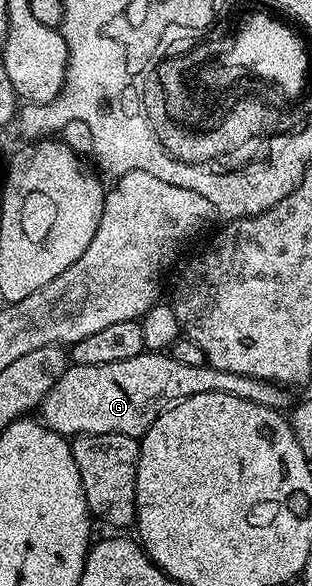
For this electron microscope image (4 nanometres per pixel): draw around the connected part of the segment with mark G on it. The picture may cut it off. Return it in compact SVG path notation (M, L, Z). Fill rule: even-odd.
M144 351L133 359L121 359L121 363L68 364L42 401L41 420L68 439L81 433L120 433L139 439L165 410L186 397L206 393L237 395L280 411L292 404L290 392L273 381L221 371L208 364L193 367L177 363L163 351Z

